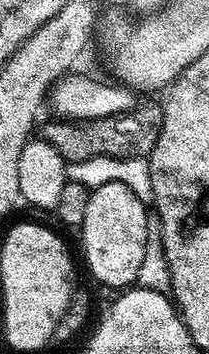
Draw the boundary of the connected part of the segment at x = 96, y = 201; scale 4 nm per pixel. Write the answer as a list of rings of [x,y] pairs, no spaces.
[[[109,183],[91,190],[80,234],[82,251],[86,254],[86,267],[96,282],[103,283],[106,287],[118,287],[117,289],[137,284],[140,265],[144,261],[144,245],[148,241],[148,207],[140,201],[140,197],[136,197],[136,193],[132,193],[132,189],[128,189],[128,185]]]

